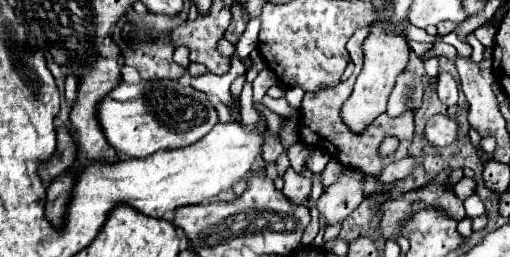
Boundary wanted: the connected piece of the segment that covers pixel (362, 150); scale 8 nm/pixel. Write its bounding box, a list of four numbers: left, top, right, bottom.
[299,29,415,177]

